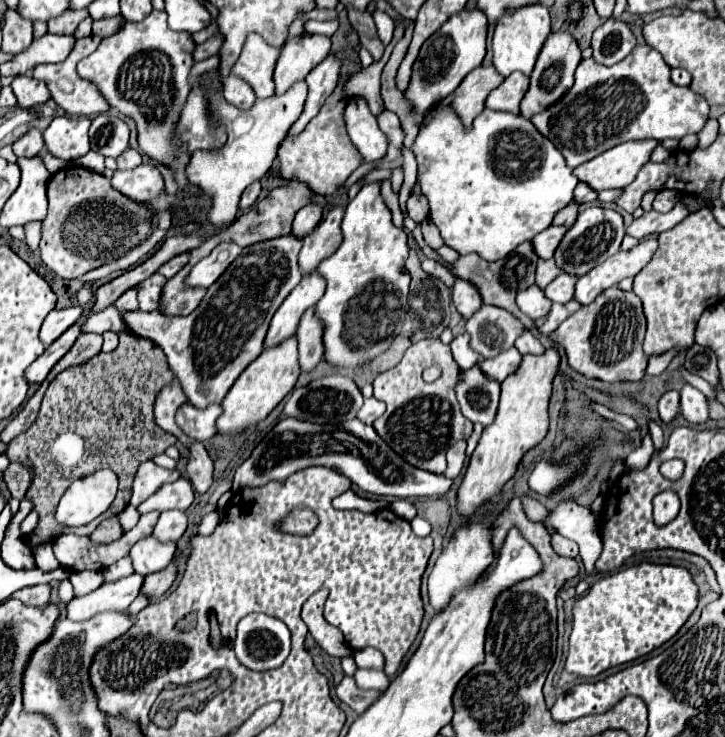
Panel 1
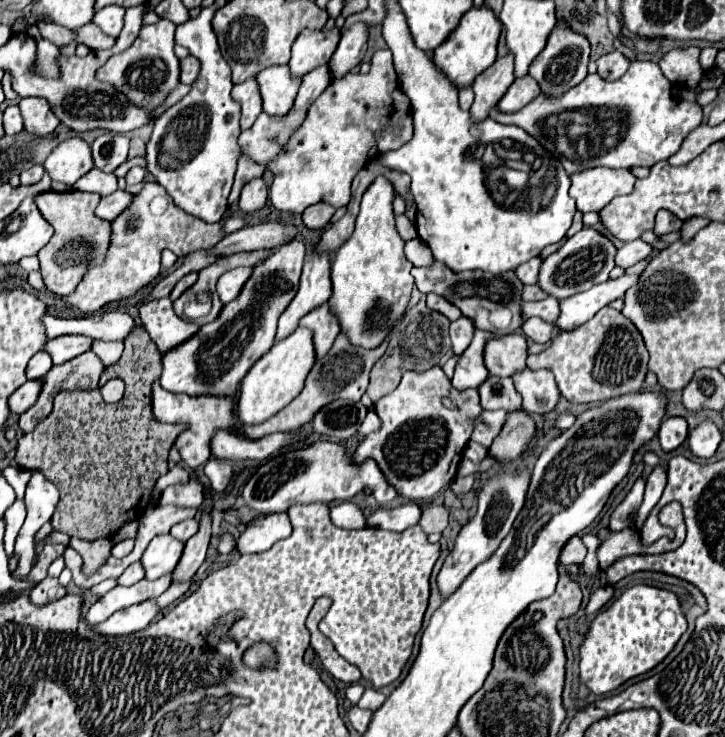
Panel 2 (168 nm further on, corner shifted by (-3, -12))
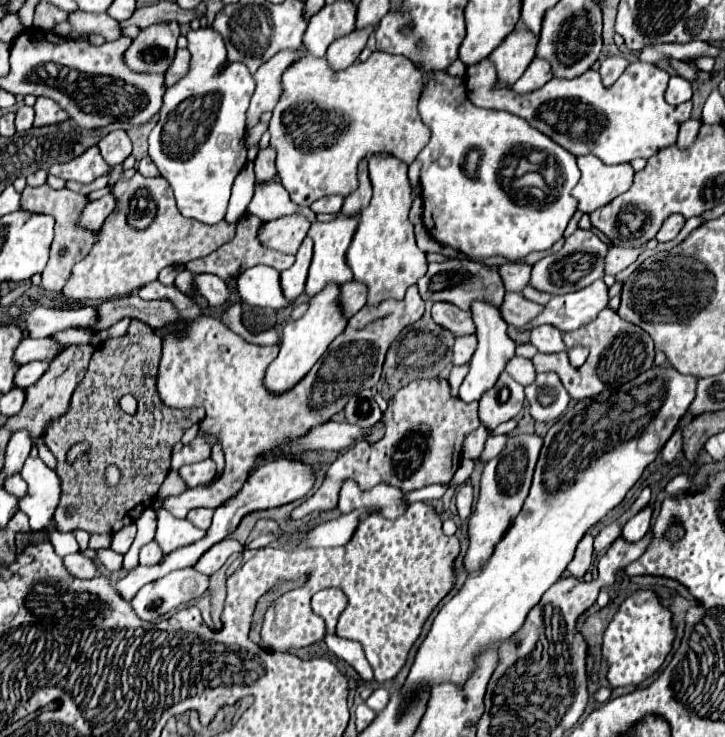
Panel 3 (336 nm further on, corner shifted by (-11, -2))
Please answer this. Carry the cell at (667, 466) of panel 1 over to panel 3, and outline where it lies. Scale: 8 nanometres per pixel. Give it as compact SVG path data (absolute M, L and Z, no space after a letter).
M649 504L649 506L645 506L639 514L635 514L635 516L625 524L625 528L623 528L623 538L629 540L629 542L641 540L641 538L647 534L649 526L651 526L651 516L653 516L653 508L651 508L651 504Z

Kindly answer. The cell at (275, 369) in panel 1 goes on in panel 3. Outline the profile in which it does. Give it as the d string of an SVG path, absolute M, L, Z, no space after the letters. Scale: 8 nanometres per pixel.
M335 284L325 286L323 292L319 292L311 298L311 306L303 314L303 318L293 320L283 328L281 342L279 342L279 354L269 364L265 378L263 378L263 384L271 394L281 396L287 390L291 390L313 368L313 364L323 356L323 352L335 340L335 336L345 330L347 320L343 318L341 308L337 304L337 294L339 294L339 286L335 286Z

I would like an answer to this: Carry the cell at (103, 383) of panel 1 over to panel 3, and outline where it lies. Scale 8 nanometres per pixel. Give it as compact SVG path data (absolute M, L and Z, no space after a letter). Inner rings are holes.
M131 320L131 326L123 338L109 338L101 342L91 358L91 364L85 372L85 378L77 384L69 410L59 416L59 420L51 420L43 432L43 440L47 448L57 458L57 474L61 478L63 494L61 502L55 510L55 522L59 532L73 532L77 528L93 534L93 532L107 532L115 534L127 524L133 524L157 498L157 492L169 472L171 462L171 448L181 440L183 432L193 424L205 418L203 408L189 408L189 410L171 410L159 402L159 394L155 390L155 374L161 360L161 336L141 320ZM123 394L131 394L137 398L137 412L127 414L121 410L119 400ZM77 442L89 442L89 452L77 458L75 462L67 462L67 452ZM109 464L117 464L121 470L121 482L115 488L109 488L105 482L105 468Z

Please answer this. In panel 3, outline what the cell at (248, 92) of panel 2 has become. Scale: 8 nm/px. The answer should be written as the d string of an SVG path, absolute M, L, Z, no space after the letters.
M283 50L279 54L275 54L271 60L267 60L255 74L255 94L251 98L251 106L247 110L247 128L253 128L259 122L259 116L267 110L273 110L277 100L279 100L279 74L283 74L283 70L287 70L287 66L291 66L291 62L295 62L295 58L301 56L301 50L293 52L293 50Z

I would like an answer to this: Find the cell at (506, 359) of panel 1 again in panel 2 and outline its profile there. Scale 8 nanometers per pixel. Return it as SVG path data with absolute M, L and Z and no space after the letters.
M489 376L479 386L479 396L481 396L481 408L483 410L515 412L521 408L521 400L519 400L519 394L517 394L511 378Z

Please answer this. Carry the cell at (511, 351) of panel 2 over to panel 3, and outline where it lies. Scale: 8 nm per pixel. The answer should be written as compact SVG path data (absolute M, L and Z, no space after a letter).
M513 356L511 360L507 360L505 364L505 372L511 374L511 378L515 378L519 384L527 386L535 380L535 366L529 358L523 358L523 356Z

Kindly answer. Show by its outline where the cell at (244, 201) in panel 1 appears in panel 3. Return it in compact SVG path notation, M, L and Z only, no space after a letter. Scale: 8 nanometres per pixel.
M265 148L265 150L259 150L257 158L255 158L255 178L257 182L269 182L273 180L277 174L275 170L275 150L271 148Z

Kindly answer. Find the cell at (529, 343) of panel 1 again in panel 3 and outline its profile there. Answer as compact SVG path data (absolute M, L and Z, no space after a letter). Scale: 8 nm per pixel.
M555 372L537 374L535 382L531 386L525 386L525 396L529 400L531 416L539 422L559 418L571 400Z

